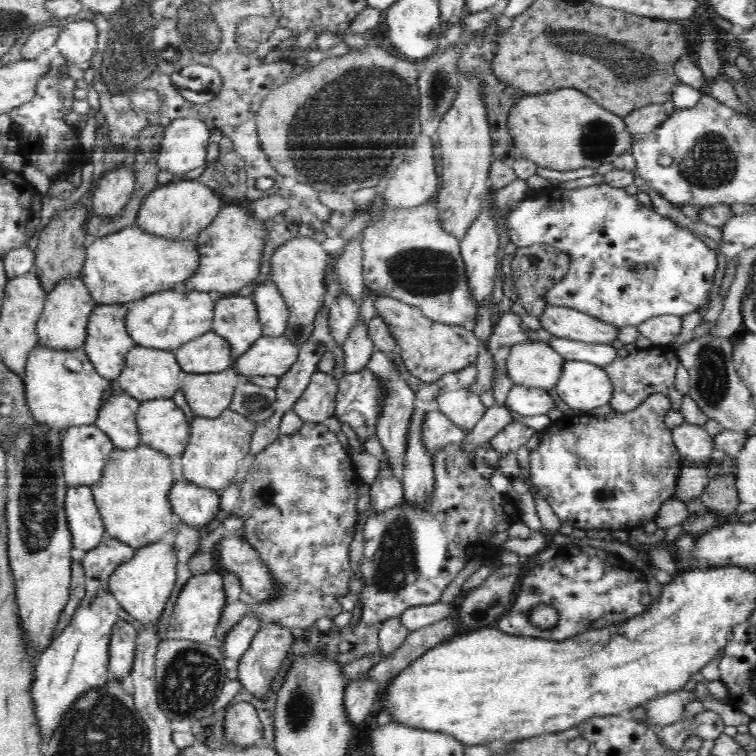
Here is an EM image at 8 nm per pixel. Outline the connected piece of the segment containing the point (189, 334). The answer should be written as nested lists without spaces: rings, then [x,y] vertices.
[[[178,284],[133,301],[124,320],[130,338],[136,345],[173,351],[185,342],[212,331],[215,302],[208,293]]]

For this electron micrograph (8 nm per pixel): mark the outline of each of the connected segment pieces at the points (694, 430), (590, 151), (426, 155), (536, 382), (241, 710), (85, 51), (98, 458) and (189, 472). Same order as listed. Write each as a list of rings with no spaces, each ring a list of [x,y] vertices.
[[[684,421],[671,429],[674,444],[680,451],[685,463],[708,465],[715,448],[713,436],[703,426]]]
[[[567,87],[525,96],[508,114],[508,131],[514,147],[522,151],[522,158],[538,167],[564,171],[598,169],[631,150],[634,136],[626,128],[624,118],[605,110],[581,91]]]
[[[421,134],[408,150],[405,160],[396,168],[379,200],[383,200],[392,207],[414,207],[433,200],[436,197],[436,190],[439,189],[438,174],[434,164],[434,144],[429,136]]]
[[[522,341],[510,347],[507,370],[514,385],[548,390],[565,372],[566,359],[544,341]]]
[[[250,704],[228,706],[223,713],[225,738],[233,748],[245,750],[256,744],[263,736],[263,726],[258,718],[256,708]]]
[[[80,19],[72,21],[61,28],[55,42],[60,54],[66,58],[68,65],[89,62],[97,46],[97,28],[93,21]]]
[[[95,424],[66,429],[61,444],[63,475],[68,486],[90,486],[102,476],[115,449],[110,437]]]
[[[228,408],[216,418],[194,416],[190,425],[190,440],[181,454],[185,480],[215,491],[224,488],[234,480],[238,464],[250,451],[251,438],[257,428],[256,422]]]

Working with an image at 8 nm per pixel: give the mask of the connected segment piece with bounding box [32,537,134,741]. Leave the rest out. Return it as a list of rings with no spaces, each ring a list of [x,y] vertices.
[[[104,538],[103,541],[86,551],[81,564],[85,571],[85,591],[84,598],[78,610],[75,610],[70,625],[51,642],[50,646],[40,652],[36,662],[35,681],[33,684],[33,698],[37,706],[36,715],[40,721],[41,734],[45,740],[49,741],[51,734],[58,727],[59,720],[62,719],[63,712],[66,711],[84,692],[88,692],[91,687],[102,686],[110,678],[109,674],[109,645],[114,626],[121,620],[118,617],[120,604],[109,590],[109,581],[116,567],[126,563],[131,555],[134,554],[134,548],[118,539]]]

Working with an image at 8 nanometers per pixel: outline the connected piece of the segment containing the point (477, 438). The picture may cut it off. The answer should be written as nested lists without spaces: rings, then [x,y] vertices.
[[[492,405],[486,409],[478,424],[463,438],[461,446],[476,457],[476,446],[490,442],[498,432],[502,432],[513,421],[511,410],[505,405]]]

